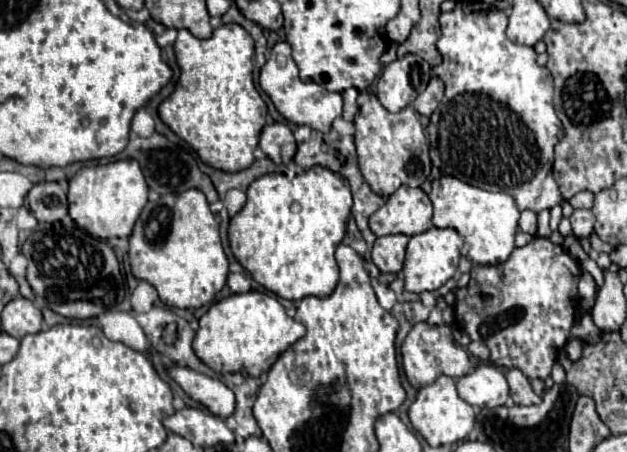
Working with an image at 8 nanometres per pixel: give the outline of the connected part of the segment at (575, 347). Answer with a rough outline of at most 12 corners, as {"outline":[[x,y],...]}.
{"outline":[[571,337],[565,345],[565,353],[571,361],[581,357],[583,341]]}

